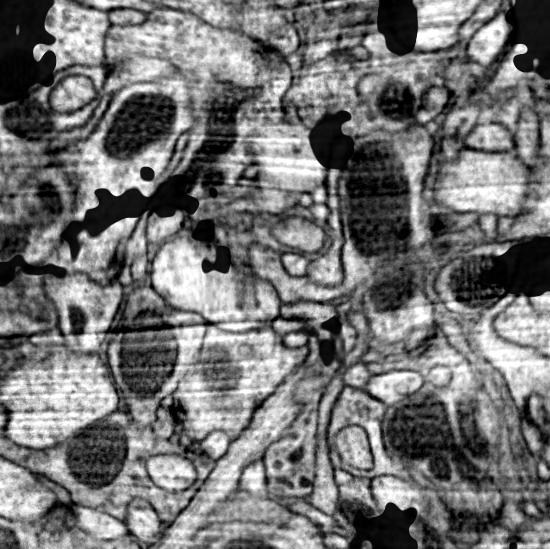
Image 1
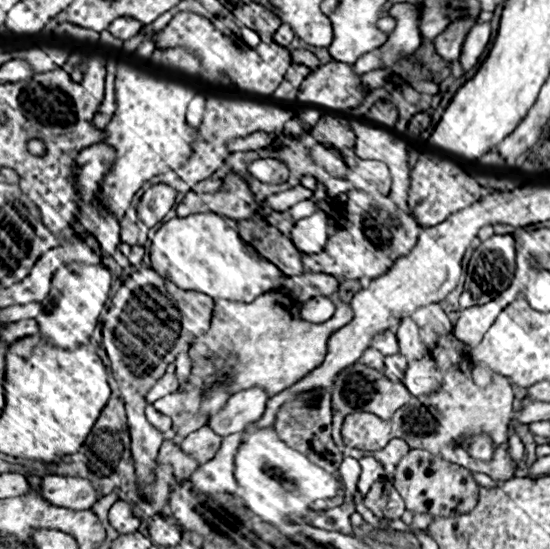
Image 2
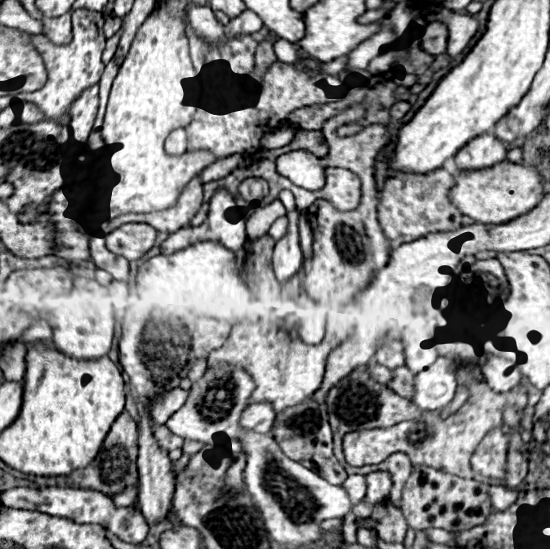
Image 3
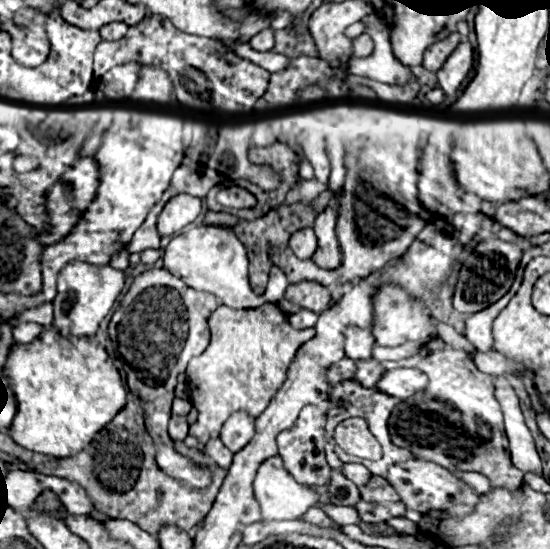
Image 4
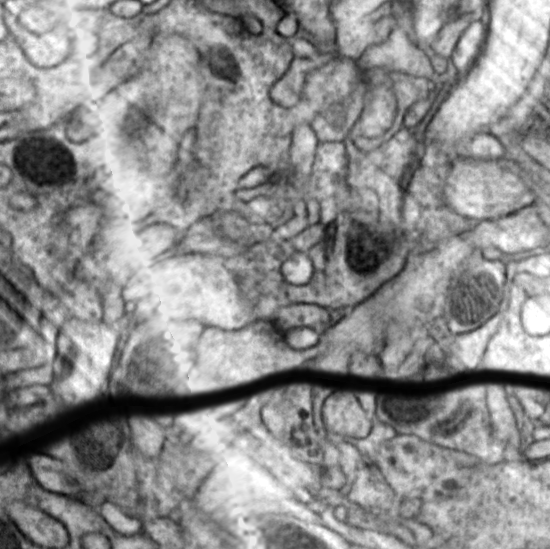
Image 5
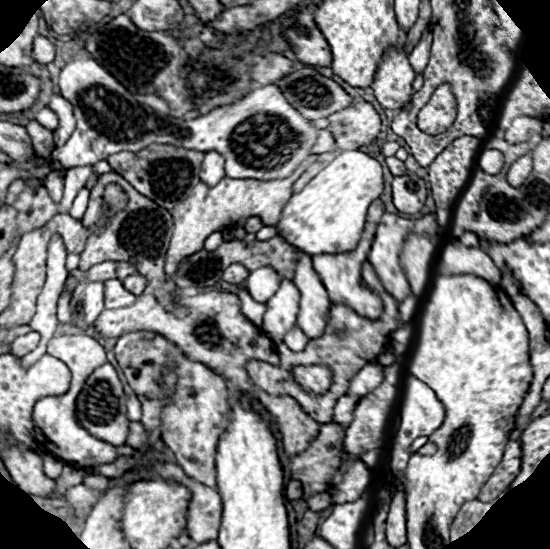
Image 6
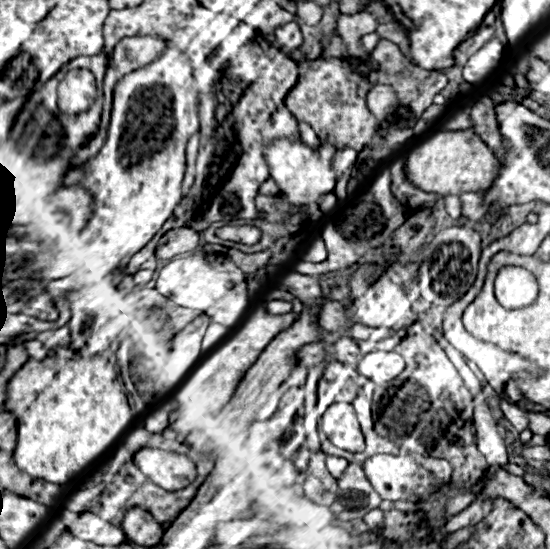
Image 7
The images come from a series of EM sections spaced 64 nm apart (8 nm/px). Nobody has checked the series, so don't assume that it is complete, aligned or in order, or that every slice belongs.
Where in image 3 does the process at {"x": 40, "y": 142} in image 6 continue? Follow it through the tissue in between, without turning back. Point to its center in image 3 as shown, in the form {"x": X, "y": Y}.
{"x": 366, "y": 538}

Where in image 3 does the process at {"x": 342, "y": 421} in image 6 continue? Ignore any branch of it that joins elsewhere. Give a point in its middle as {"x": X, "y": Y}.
{"x": 273, "y": 141}

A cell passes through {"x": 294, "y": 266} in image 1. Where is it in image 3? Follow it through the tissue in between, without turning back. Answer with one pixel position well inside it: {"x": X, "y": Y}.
{"x": 287, "y": 258}

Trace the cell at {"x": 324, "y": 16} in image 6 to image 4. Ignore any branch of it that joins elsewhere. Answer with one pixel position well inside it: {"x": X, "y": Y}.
{"x": 63, "y": 389}

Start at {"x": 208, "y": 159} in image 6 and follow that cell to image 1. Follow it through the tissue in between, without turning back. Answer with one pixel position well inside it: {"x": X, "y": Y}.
{"x": 215, "y": 446}

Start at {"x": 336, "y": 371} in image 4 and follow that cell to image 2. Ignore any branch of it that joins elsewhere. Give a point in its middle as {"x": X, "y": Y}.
{"x": 372, "y": 359}

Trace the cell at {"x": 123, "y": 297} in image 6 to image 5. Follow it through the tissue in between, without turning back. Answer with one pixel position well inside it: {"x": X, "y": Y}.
{"x": 399, "y": 344}

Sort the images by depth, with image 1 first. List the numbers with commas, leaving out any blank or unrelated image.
1, 7, 4, 5, 2, 3, 6

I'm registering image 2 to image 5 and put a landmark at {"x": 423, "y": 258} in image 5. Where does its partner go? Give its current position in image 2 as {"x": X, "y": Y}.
{"x": 436, "y": 230}

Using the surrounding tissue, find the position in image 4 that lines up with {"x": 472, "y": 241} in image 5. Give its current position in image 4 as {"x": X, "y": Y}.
{"x": 490, "y": 225}

